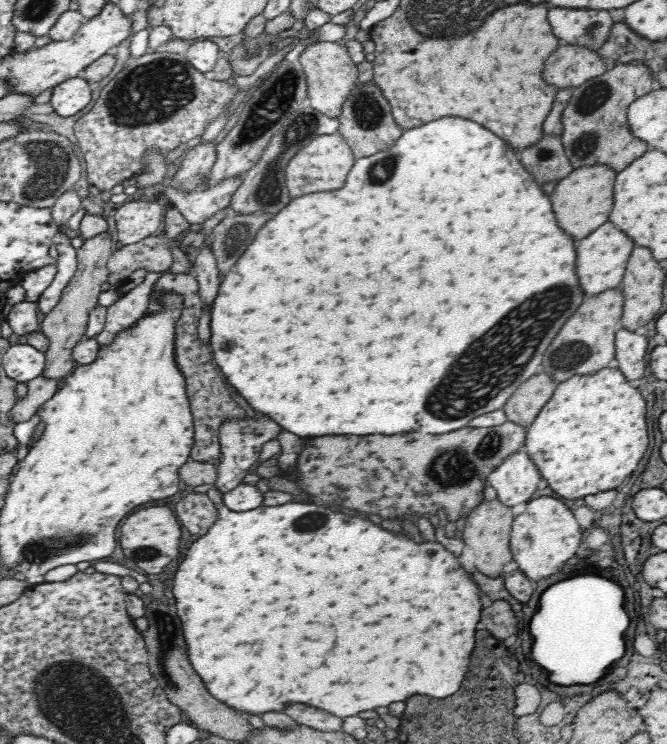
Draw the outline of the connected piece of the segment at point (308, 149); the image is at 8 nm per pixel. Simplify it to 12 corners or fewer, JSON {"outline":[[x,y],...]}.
{"outline":[[315,136],[288,162],[292,199],[342,188],[355,163],[345,138]]}

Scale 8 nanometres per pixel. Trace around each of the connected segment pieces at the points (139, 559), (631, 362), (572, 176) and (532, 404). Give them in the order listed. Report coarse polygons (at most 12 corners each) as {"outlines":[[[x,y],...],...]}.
{"outlines":[[[166,505],[120,524],[120,548],[158,574],[178,556],[184,528]],[[616,331],[614,365],[626,380],[646,370],[648,342],[636,332]],[[574,169],[550,200],[568,236],[582,240],[608,222],[616,173]],[[542,372],[526,380],[502,408],[528,430],[556,388]]]}

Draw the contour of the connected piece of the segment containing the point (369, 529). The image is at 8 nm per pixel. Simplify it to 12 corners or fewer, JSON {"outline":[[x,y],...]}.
{"outline":[[290,501],[171,589],[212,697],[343,719],[460,690],[442,544]]}

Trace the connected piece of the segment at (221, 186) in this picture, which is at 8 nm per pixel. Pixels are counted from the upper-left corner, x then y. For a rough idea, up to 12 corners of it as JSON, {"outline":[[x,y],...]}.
{"outline":[[242,178],[211,189],[165,194],[190,224],[202,225],[229,206]]}

